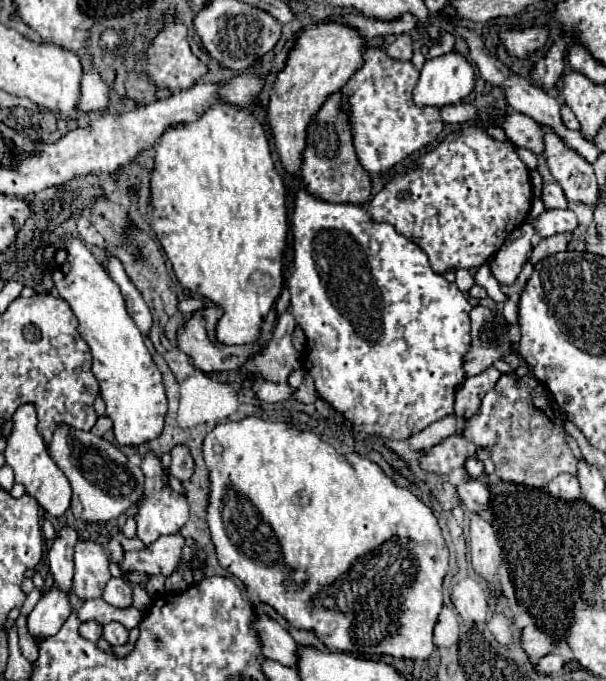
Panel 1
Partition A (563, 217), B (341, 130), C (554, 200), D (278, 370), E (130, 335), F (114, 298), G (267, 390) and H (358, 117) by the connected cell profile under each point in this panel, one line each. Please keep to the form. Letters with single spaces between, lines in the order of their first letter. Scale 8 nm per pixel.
A
B
C
D
E F
G
H

